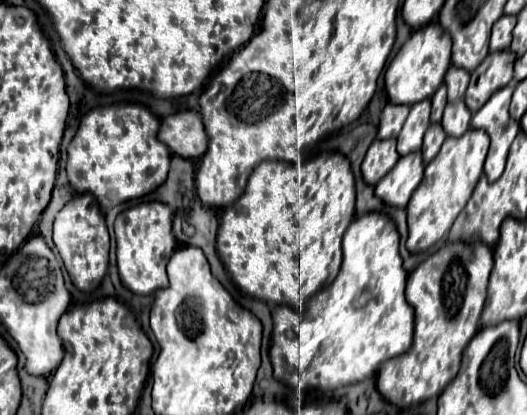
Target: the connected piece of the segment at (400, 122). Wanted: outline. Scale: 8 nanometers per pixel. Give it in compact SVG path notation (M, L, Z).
M388 104L382 110L380 116L380 128L378 128L378 138L386 140L386 138L396 138L406 122L406 114L410 112L408 106L398 106L398 104Z

